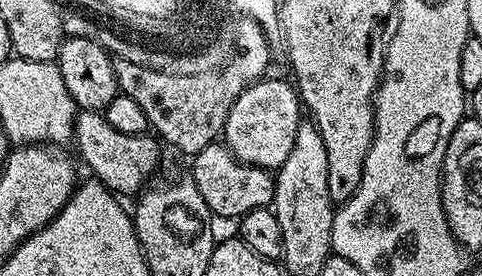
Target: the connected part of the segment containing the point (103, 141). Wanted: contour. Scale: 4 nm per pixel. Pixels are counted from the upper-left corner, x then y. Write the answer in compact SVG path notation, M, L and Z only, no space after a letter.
M78 111L73 119L72 143L77 144L82 162L93 171L90 173L121 198L140 193L150 183L149 172L155 171L161 164L163 144L156 135L123 134L115 130L101 112Z

